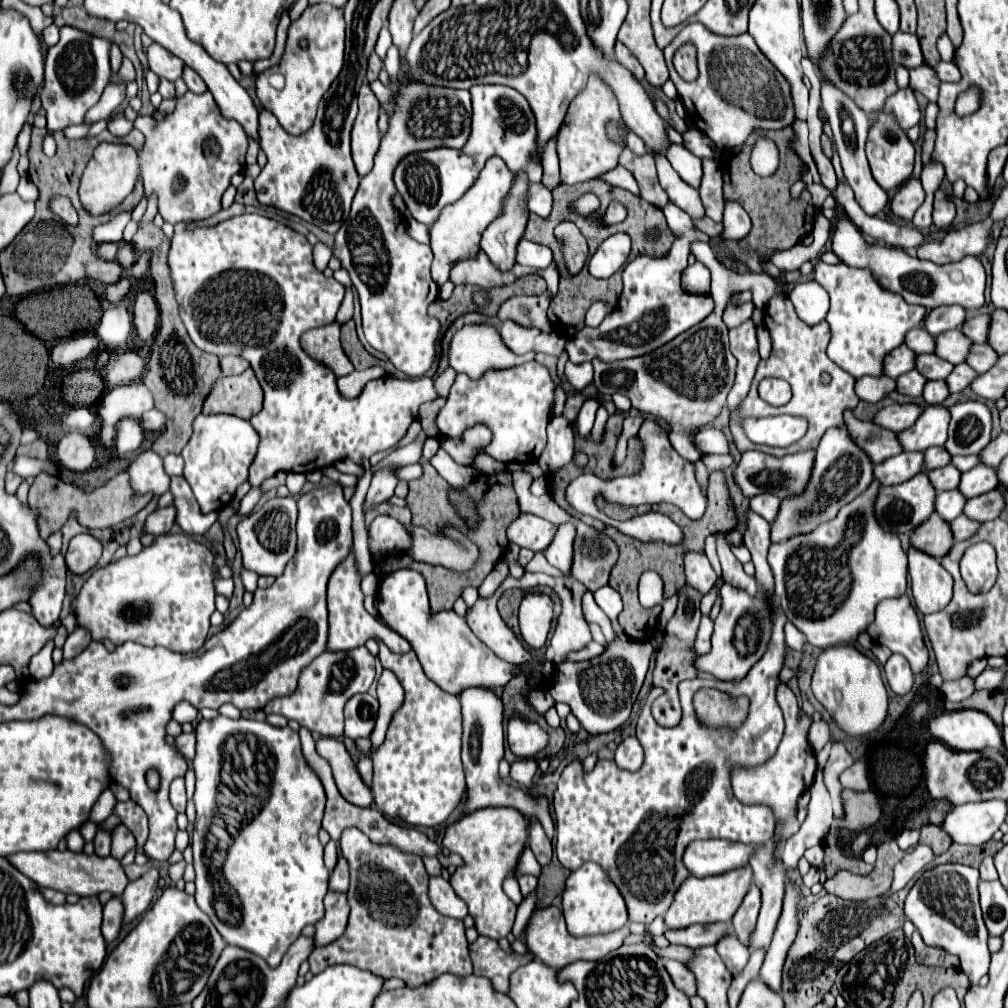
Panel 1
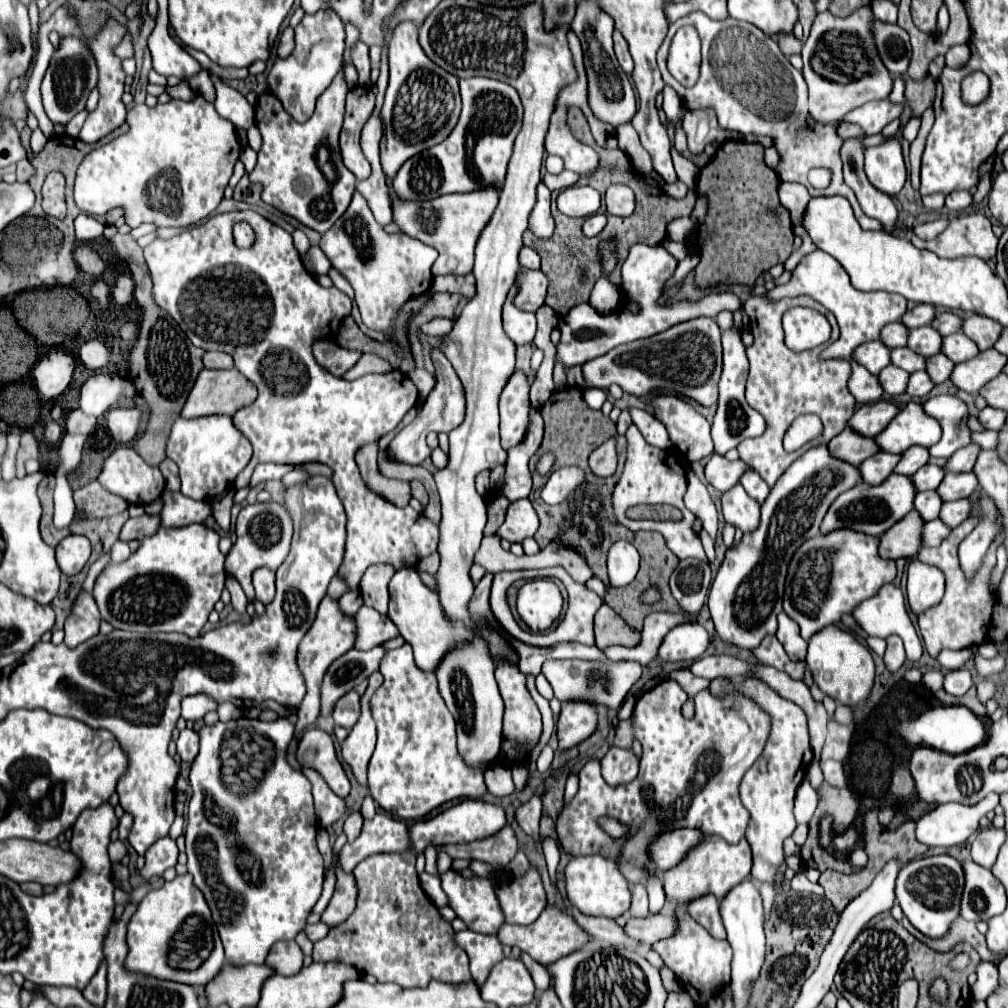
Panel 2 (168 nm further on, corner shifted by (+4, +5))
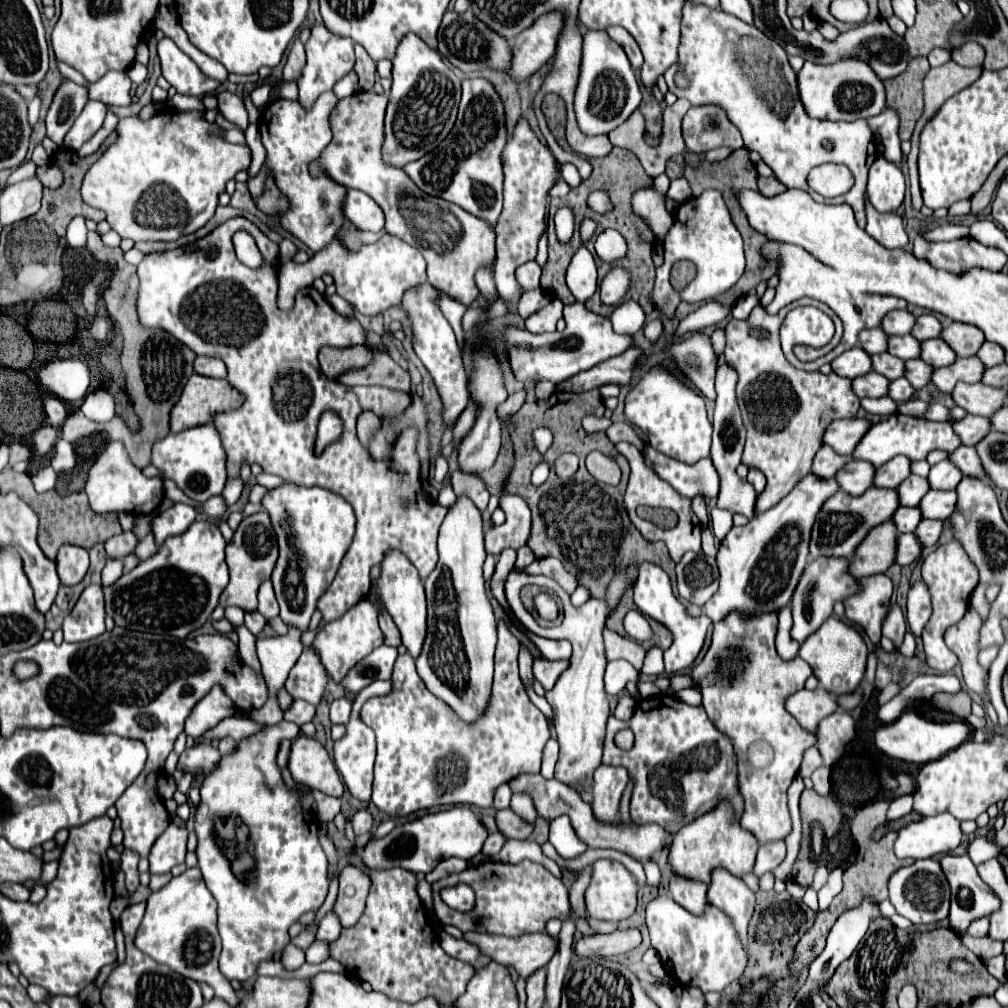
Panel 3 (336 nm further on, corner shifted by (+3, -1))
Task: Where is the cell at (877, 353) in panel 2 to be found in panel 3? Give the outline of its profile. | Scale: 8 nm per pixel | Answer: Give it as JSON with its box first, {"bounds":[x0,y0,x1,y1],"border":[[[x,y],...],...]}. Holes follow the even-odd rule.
{"bounds":[831,346,873,378],"border":[[[855,346],[853,350],[847,350],[845,354],[837,356],[833,362],[831,362],[835,374],[839,376],[845,376],[845,378],[857,378],[857,376],[863,376],[863,374],[869,374],[873,370],[873,364],[871,364],[871,356],[861,350],[859,346]]]}

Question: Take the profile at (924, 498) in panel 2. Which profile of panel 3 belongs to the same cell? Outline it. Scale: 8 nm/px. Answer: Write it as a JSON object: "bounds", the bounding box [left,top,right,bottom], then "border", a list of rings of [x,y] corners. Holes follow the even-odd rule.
{"bounds":[893,506,923,532],"border":[[[901,506],[901,508],[895,512],[895,516],[893,516],[893,522],[897,524],[897,530],[899,530],[899,532],[913,532],[913,530],[919,526],[921,520],[923,520],[923,518],[921,518],[919,506],[915,506],[915,508]]]}

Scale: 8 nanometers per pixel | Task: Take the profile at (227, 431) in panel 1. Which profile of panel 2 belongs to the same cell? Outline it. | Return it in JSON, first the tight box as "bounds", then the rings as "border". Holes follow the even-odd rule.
{"bounds":[166,416,252,502],"border":[[[204,416],[192,420],[178,418],[168,436],[166,456],[180,468],[184,496],[208,502],[216,494],[232,488],[234,478],[244,470],[252,456],[252,446],[244,436],[240,436],[240,430],[234,428],[230,416]]]}

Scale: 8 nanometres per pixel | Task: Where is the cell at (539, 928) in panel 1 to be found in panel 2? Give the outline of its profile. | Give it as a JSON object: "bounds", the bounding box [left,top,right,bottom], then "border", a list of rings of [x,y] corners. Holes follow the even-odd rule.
{"bounds":[496,906,590,964],"border":[[[546,906],[544,912],[540,914],[540,918],[528,926],[518,926],[518,924],[502,924],[496,938],[500,940],[502,946],[518,946],[522,952],[530,954],[532,960],[536,960],[538,964],[552,964],[562,956],[568,956],[570,952],[576,952],[578,948],[582,948],[590,936],[584,934],[584,930],[576,924],[576,920],[572,920],[570,912],[562,912],[554,906]]]}

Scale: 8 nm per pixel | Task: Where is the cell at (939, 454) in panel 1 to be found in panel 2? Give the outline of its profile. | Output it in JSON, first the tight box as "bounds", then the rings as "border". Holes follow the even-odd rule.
{"bounds":[894,448,928,476],"border":[[[908,448],[908,452],[902,452],[900,462],[894,468],[894,474],[902,476],[912,476],[918,468],[926,466],[928,462],[928,448]]]}

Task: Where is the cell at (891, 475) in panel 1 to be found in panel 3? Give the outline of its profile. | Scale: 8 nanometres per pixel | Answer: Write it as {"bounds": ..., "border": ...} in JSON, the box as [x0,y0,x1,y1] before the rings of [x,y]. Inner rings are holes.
{"bounds":[837,460,877,496],"border":[[[853,460],[843,470],[837,472],[837,482],[841,490],[845,490],[851,496],[861,496],[865,490],[873,486],[873,472],[877,468],[865,460]]]}

